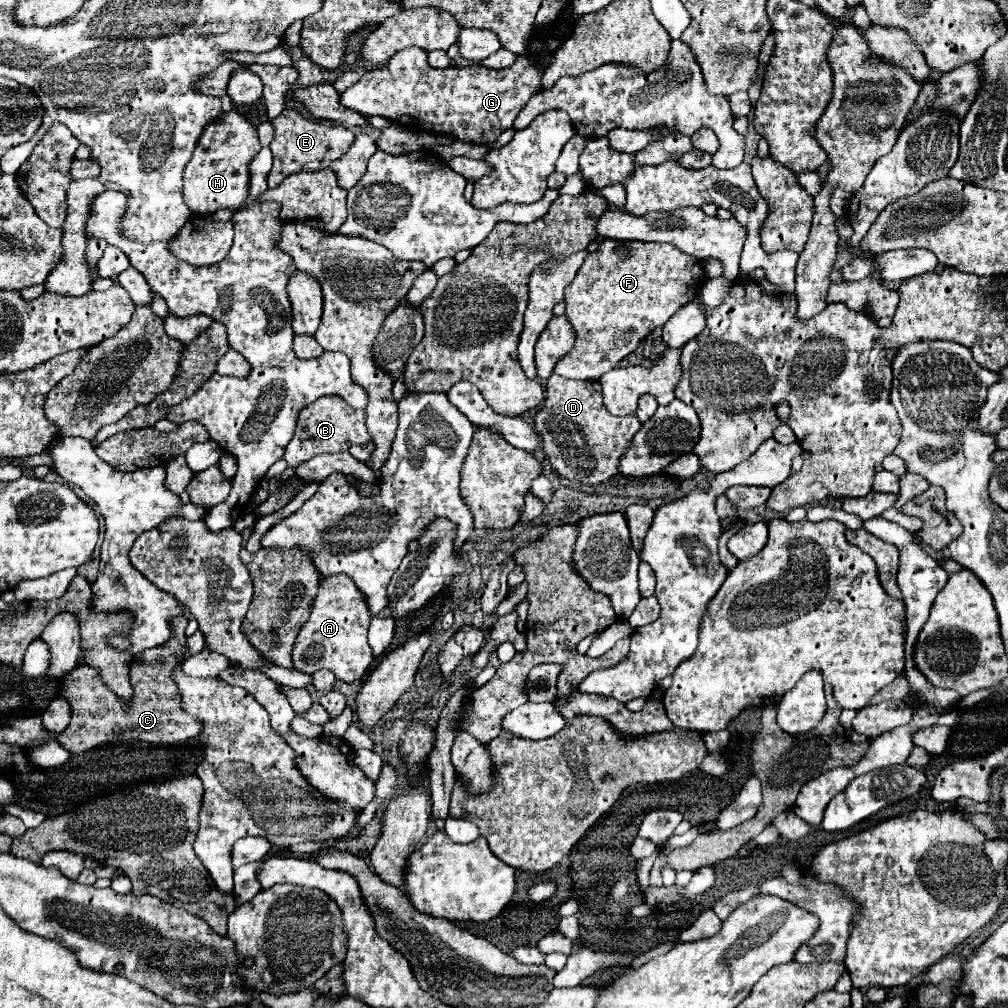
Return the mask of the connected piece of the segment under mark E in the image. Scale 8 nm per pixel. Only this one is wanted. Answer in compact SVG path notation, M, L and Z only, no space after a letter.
M285 109L275 121L271 121L273 129L275 129L275 139L271 143L271 151L273 151L273 169L269 173L269 187L277 187L283 177L289 177L291 173L299 173L299 171L319 171L329 167L333 161L341 159L347 149L351 147L351 143L355 141L355 133L347 127L331 127L331 125L323 125L313 117L303 117L299 111L295 109Z

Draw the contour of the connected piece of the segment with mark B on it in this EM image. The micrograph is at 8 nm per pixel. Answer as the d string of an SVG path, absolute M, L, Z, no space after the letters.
M327 395L327 397L321 397L319 401L315 401L315 405L309 405L307 409L303 409L299 413L295 435L293 435L291 443L287 445L283 459L287 461L287 465L291 469L295 469L315 455L343 453L343 451L349 451L351 445L367 443L369 439L371 439L371 435L365 429L365 411L351 409L341 397Z

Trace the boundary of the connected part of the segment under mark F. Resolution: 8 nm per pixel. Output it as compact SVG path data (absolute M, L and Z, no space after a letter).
M601 241L595 253L589 253L573 279L565 289L567 317L575 331L575 345L555 365L555 373L567 379L599 379L611 371L623 357L633 353L649 333L661 329L669 317L693 301L705 281L703 263L675 245L669 243L643 243L643 241Z

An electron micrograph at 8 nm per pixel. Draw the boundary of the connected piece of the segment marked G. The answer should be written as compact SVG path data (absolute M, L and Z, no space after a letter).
M407 47L395 53L383 67L367 71L355 85L351 85L345 93L341 93L341 103L363 115L369 117L379 115L393 123L401 123L411 131L447 135L471 145L487 145L493 143L505 129L513 127L513 121L519 115L519 111L527 105L527 101L535 93L541 91L541 77L543 77L541 65L537 65L533 57L527 57L527 53L519 55L517 61L505 69L489 69L483 65L435 69L429 65L425 49Z

